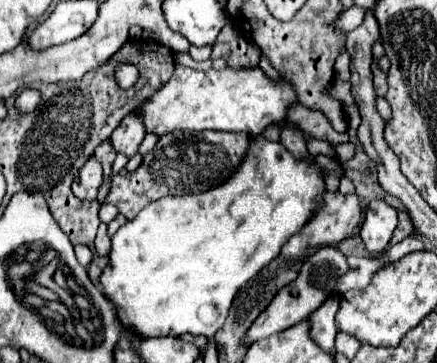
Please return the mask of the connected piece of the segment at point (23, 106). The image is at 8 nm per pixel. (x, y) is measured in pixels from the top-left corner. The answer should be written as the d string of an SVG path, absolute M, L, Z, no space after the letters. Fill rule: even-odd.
M26 88L18 95L18 110L23 114L33 112L40 105L41 99L37 90Z

